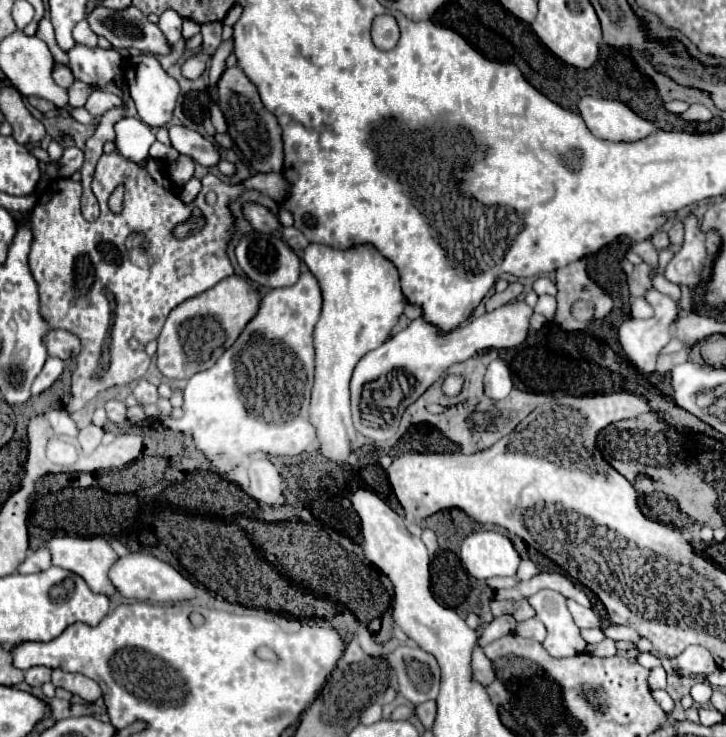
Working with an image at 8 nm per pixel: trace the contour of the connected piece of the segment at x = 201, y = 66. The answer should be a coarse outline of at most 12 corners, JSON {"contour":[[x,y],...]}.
{"contour":[[193,57],[183,65],[187,79],[197,79],[205,71],[205,63],[193,63]]}

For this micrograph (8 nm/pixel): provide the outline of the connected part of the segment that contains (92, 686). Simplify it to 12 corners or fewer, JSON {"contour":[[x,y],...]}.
{"contour":[[53,669],[53,685],[89,703],[101,697],[99,685],[79,673]]}

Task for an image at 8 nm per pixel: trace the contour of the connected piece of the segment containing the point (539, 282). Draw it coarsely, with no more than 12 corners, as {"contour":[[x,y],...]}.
{"contour":[[537,277],[533,291],[555,295],[555,285],[547,277]]}

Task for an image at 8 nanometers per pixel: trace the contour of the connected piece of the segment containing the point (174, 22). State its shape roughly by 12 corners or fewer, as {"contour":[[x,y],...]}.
{"contour":[[167,9],[159,29],[169,45],[181,39],[181,17]]}

